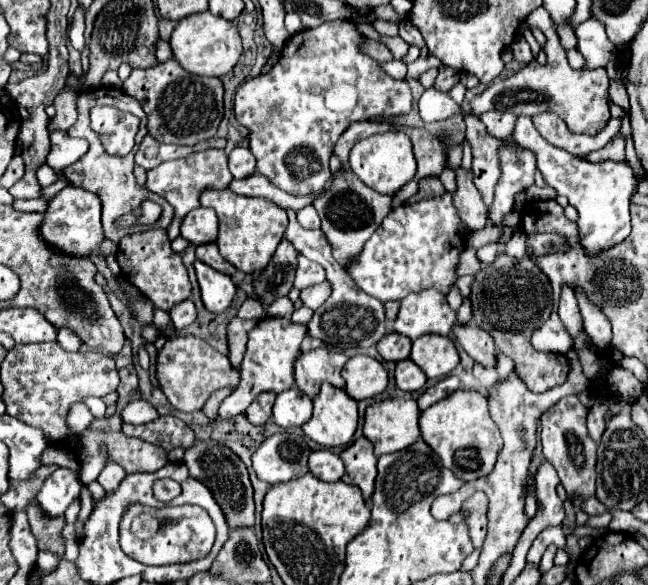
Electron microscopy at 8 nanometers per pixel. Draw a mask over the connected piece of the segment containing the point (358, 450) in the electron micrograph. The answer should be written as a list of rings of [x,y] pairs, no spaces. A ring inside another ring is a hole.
[[[362,436],[354,440],[342,454],[340,458],[344,460],[346,474],[342,476],[344,482],[354,484],[362,490],[364,500],[370,500],[374,492],[374,480],[376,480],[376,454],[372,450],[372,444]]]

